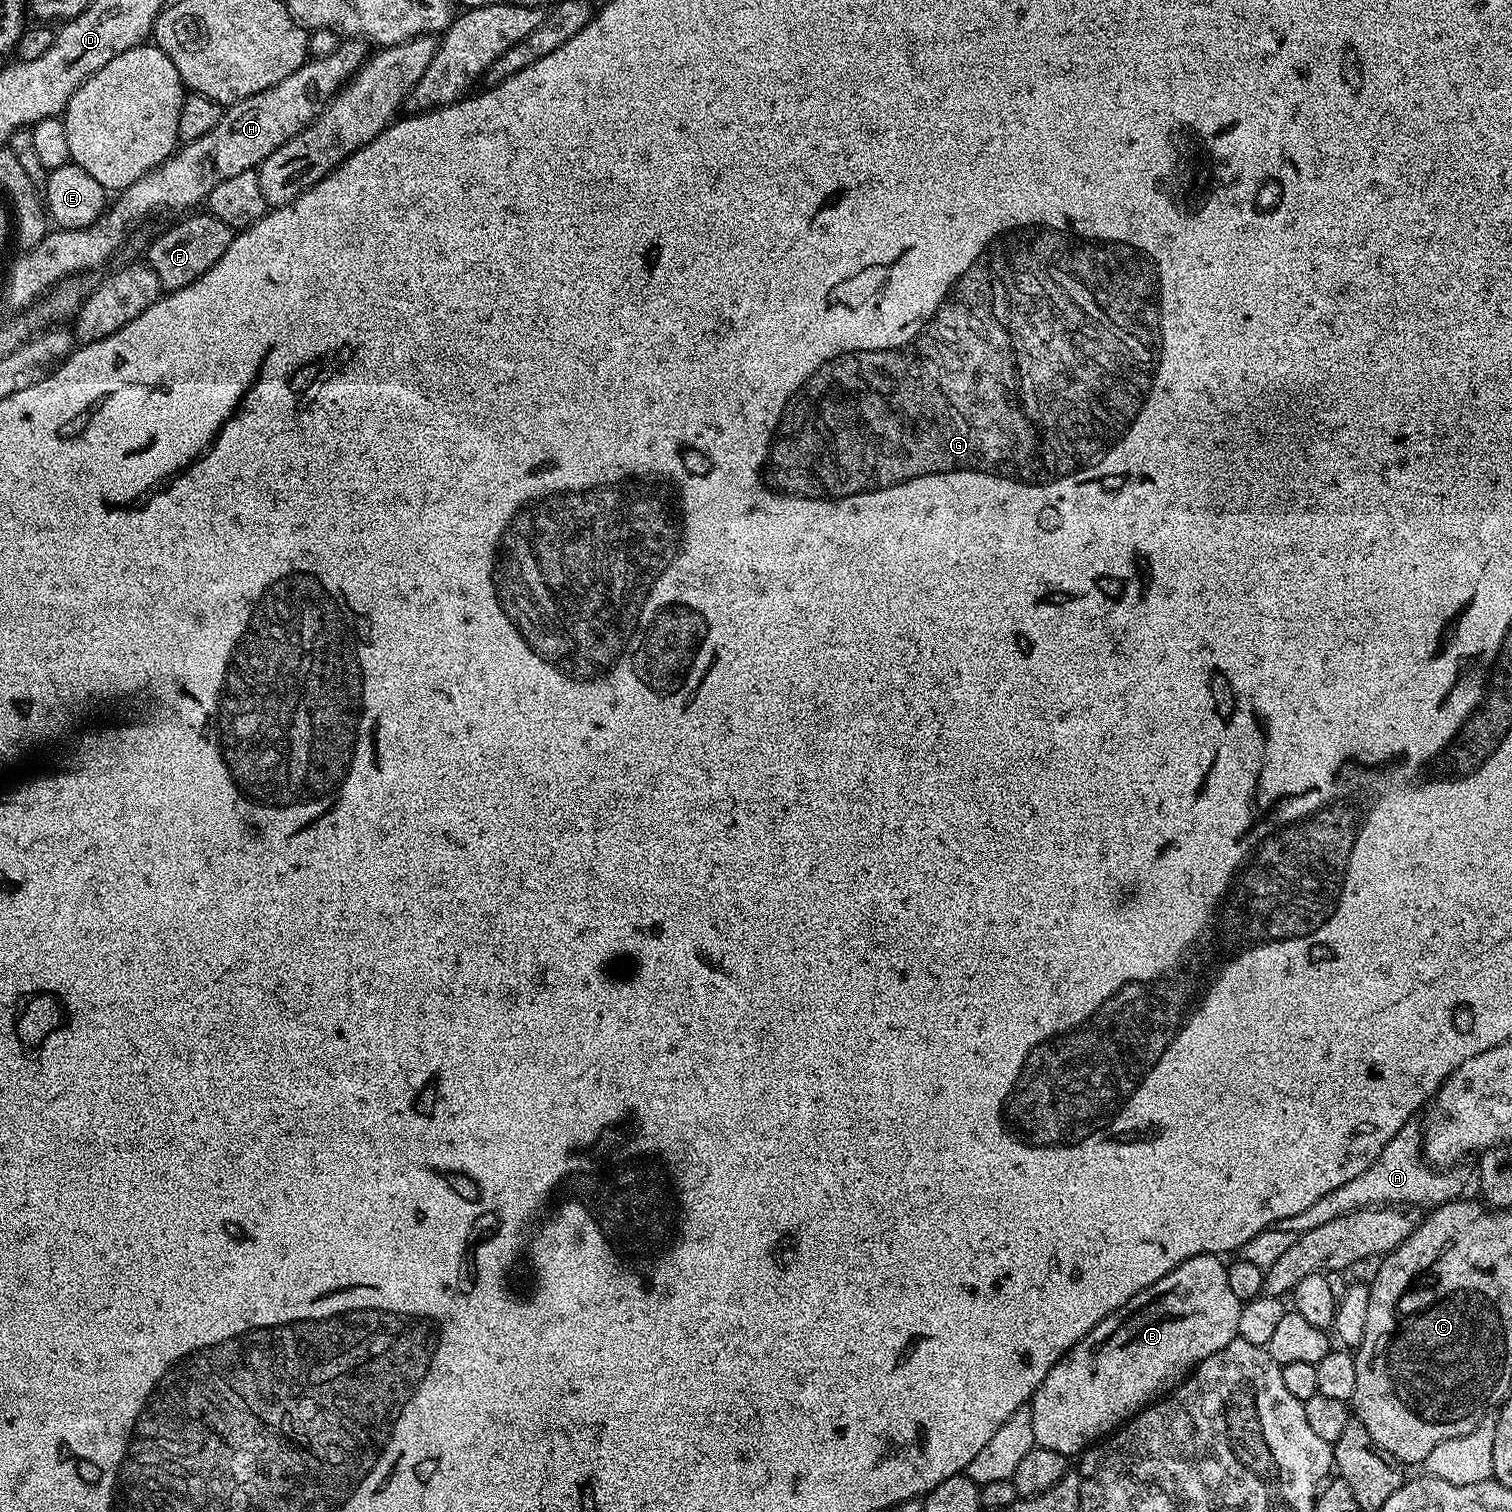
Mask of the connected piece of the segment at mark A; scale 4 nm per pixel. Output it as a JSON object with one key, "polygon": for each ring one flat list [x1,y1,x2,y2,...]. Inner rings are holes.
{"polygon":[[1409,1122,1402,1130,1398,1130,1398,1134,1394,1134,1394,1138,1390,1138,1390,1142,1386,1142,1382,1154,1378,1154,1378,1158,1365,1172,1358,1174,1358,1178,1350,1178,1350,1182,1338,1186,1338,1190,1330,1190,1330,1194,1326,1194,1326,1198,1318,1198,1318,1202,1314,1202,1314,1206,1279,1221,1278,1227,1283,1232,1303,1234,1334,1218,1344,1216,1348,1212,1356,1212,1361,1206,1421,1206,1420,1204,1439,1206,1463,1197,1465,1195,1463,1174,1456,1172,1457,1170,1437,1170,1425,1163,1422,1159,1422,1132,1417,1125,1416,1128,1414,1125,1415,1123]]}

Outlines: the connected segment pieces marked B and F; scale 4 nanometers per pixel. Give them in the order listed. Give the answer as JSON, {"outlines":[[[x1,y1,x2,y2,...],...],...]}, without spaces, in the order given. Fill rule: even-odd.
{"outlines":[[[1219,1255,1195,1256,1186,1262,1182,1262,1177,1268,1170,1270,1162,1278,1158,1278,1158,1282,1154,1282,1154,1286,1146,1286,1146,1290,1134,1294,1134,1298,1130,1298,1130,1302,1126,1302,1121,1308,1114,1310,1106,1318,1102,1318,1102,1322,1098,1322,1098,1326,1094,1326,1094,1330,1090,1330,1090,1334,1083,1336,1054,1365,1050,1370,1050,1374,1046,1374,1042,1386,1038,1386,1038,1390,1030,1401,1032,1421,1034,1422,1034,1438,1039,1447,1054,1450,1058,1454,1069,1458,1083,1453,1091,1448,1093,1444,1103,1440,1105,1436,1115,1432,1120,1425,1127,1424,1141,1408,1146,1408,1149,1404,1155,1404,1157,1400,1167,1396,1172,1389,1178,1387,1187,1378,1188,1373,1197,1364,1201,1364,1206,1358,1210,1358,1210,1354,1218,1354,1218,1350,1222,1350,1230,1341,1237,1339,1238,1318,1240,1317,1242,1301,1234,1298,1234,1293,1230,1291,1230,1282,1226,1278,1228,1270,1225,1261,1220,1260,1223,1259]],[[196,214,177,219,180,221,173,228,166,229,148,248,146,263,158,274,161,289,168,292,190,286,198,277,206,274,206,270,210,270,210,266,214,266,214,262,218,262,218,258,226,254,226,246,230,246,234,235,233,228,211,214,192,215]]]}

